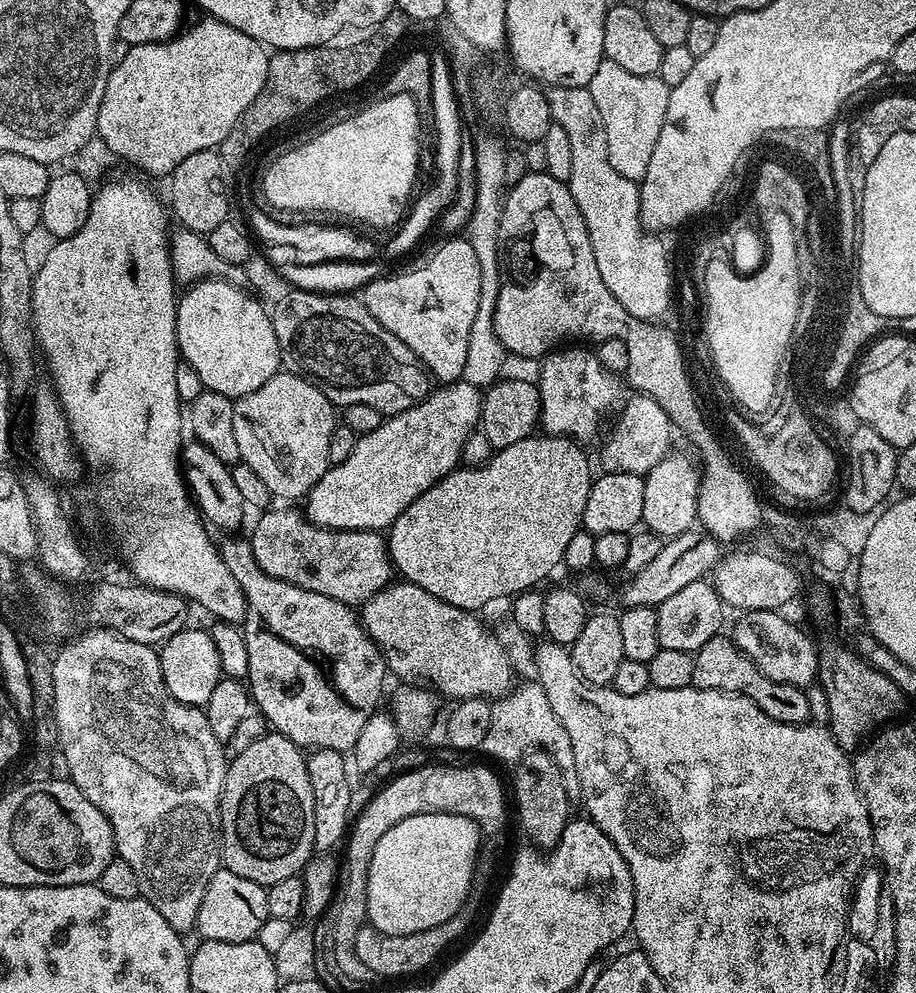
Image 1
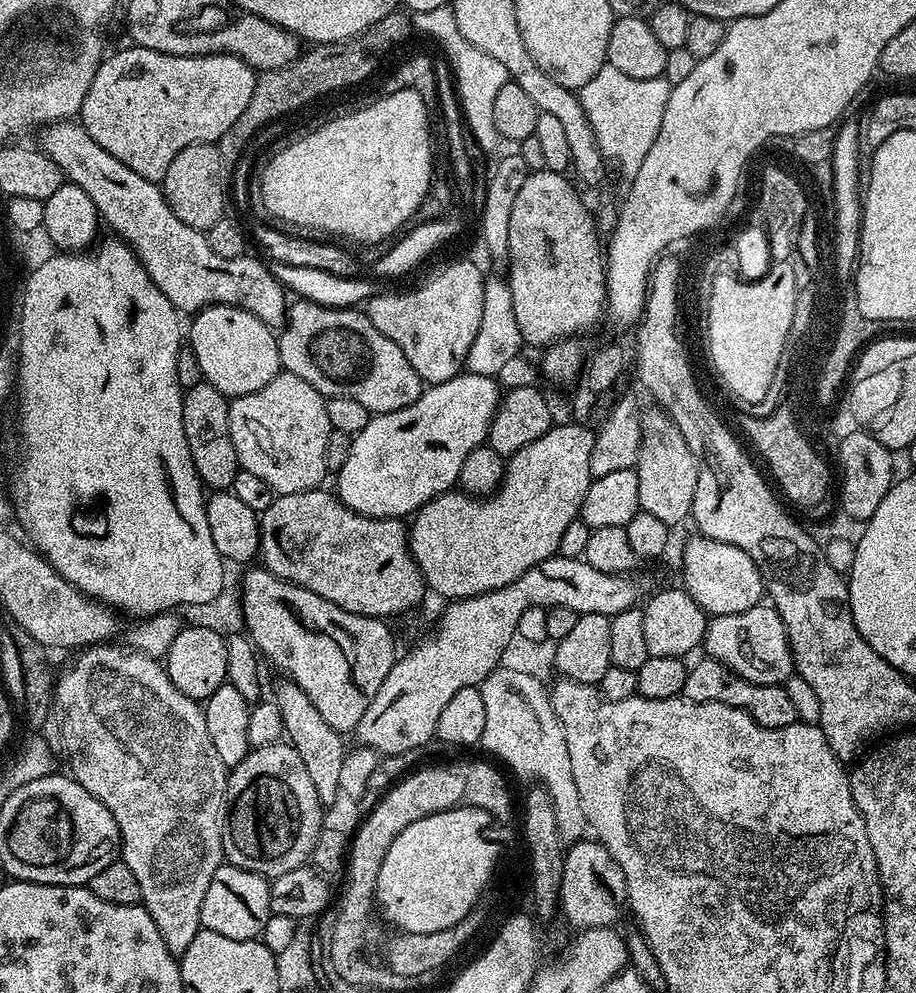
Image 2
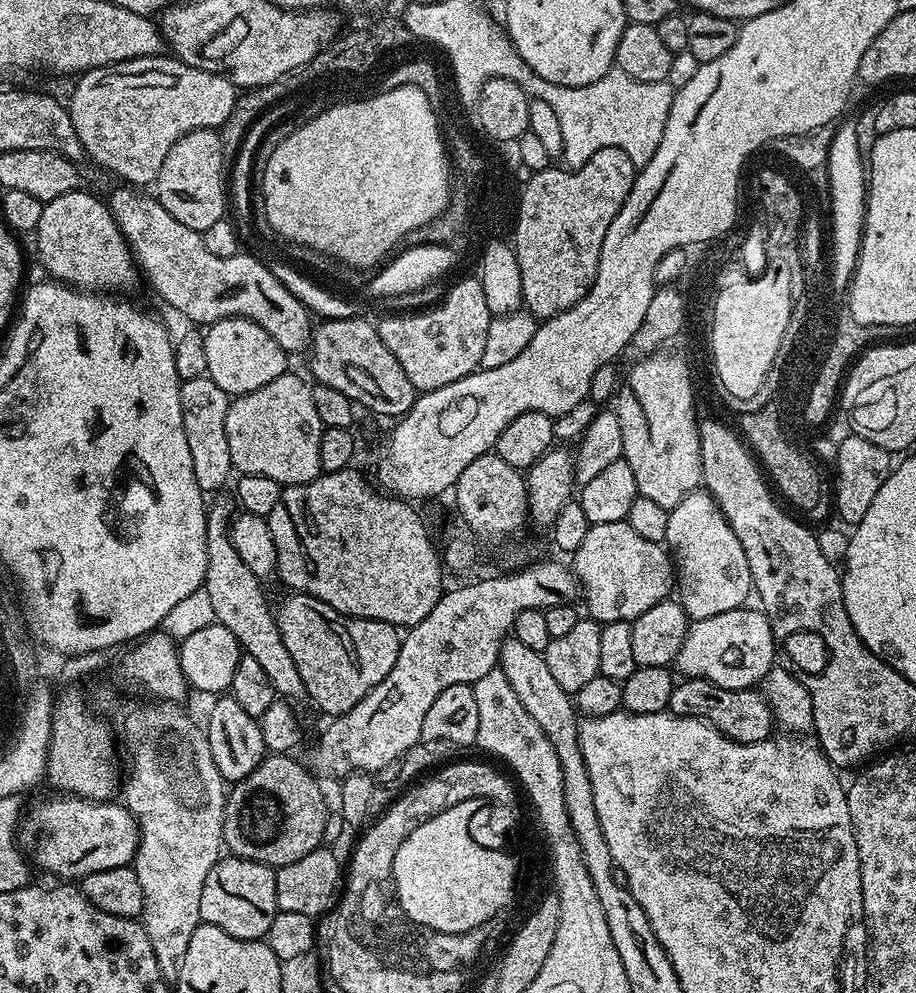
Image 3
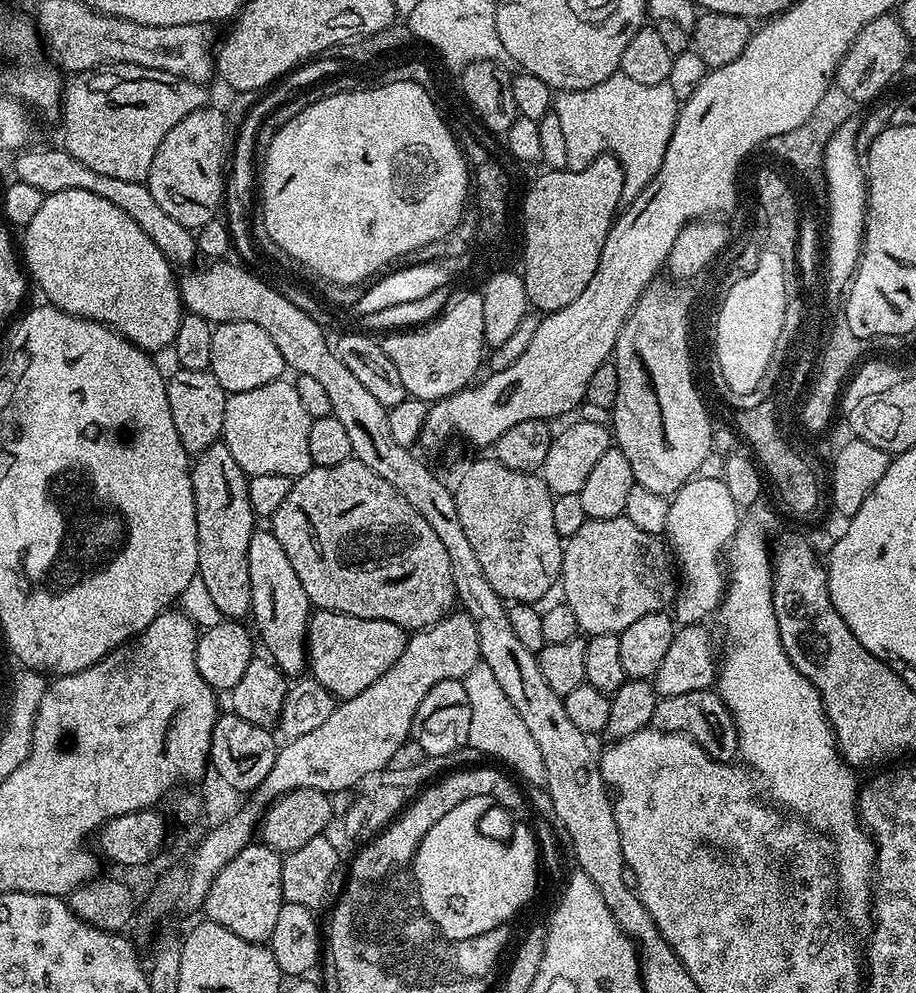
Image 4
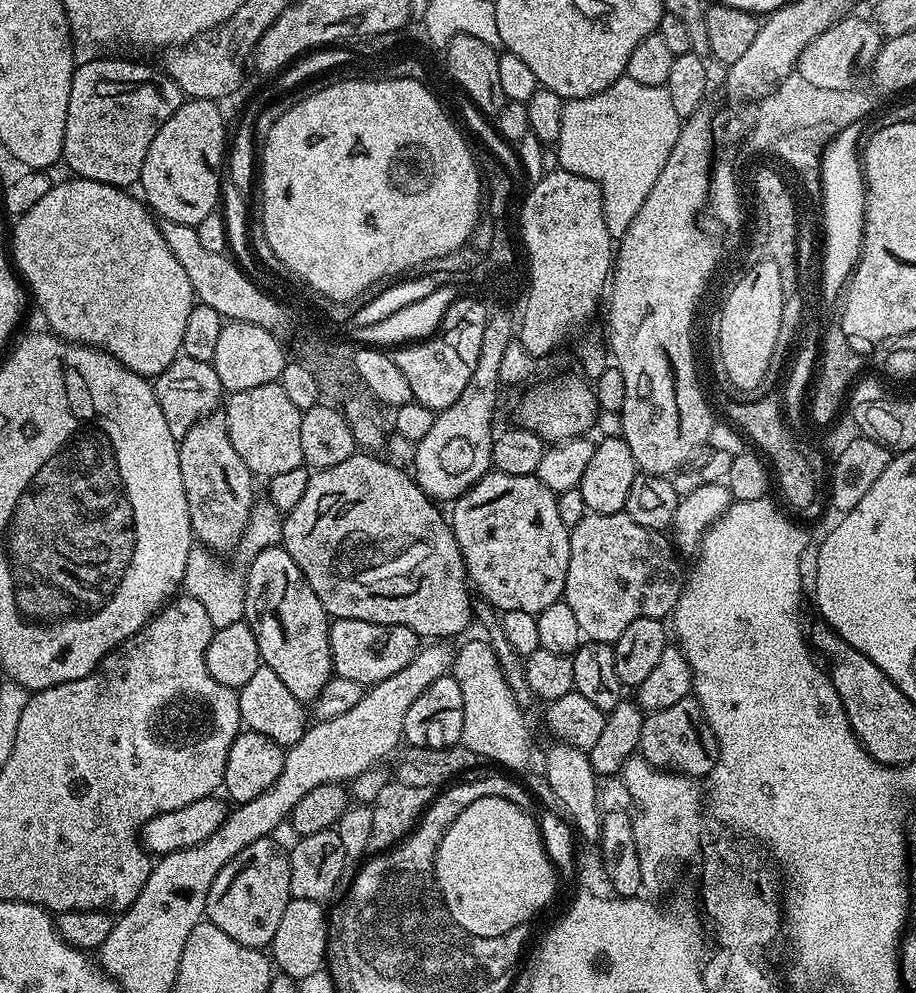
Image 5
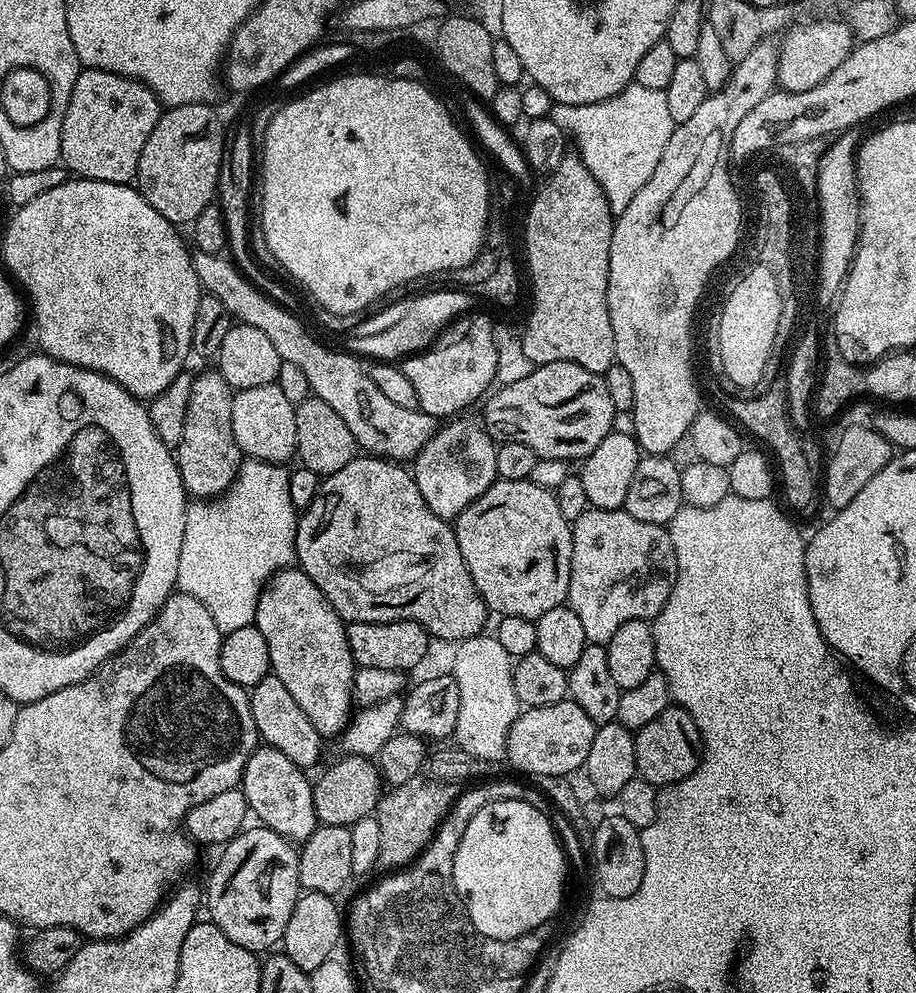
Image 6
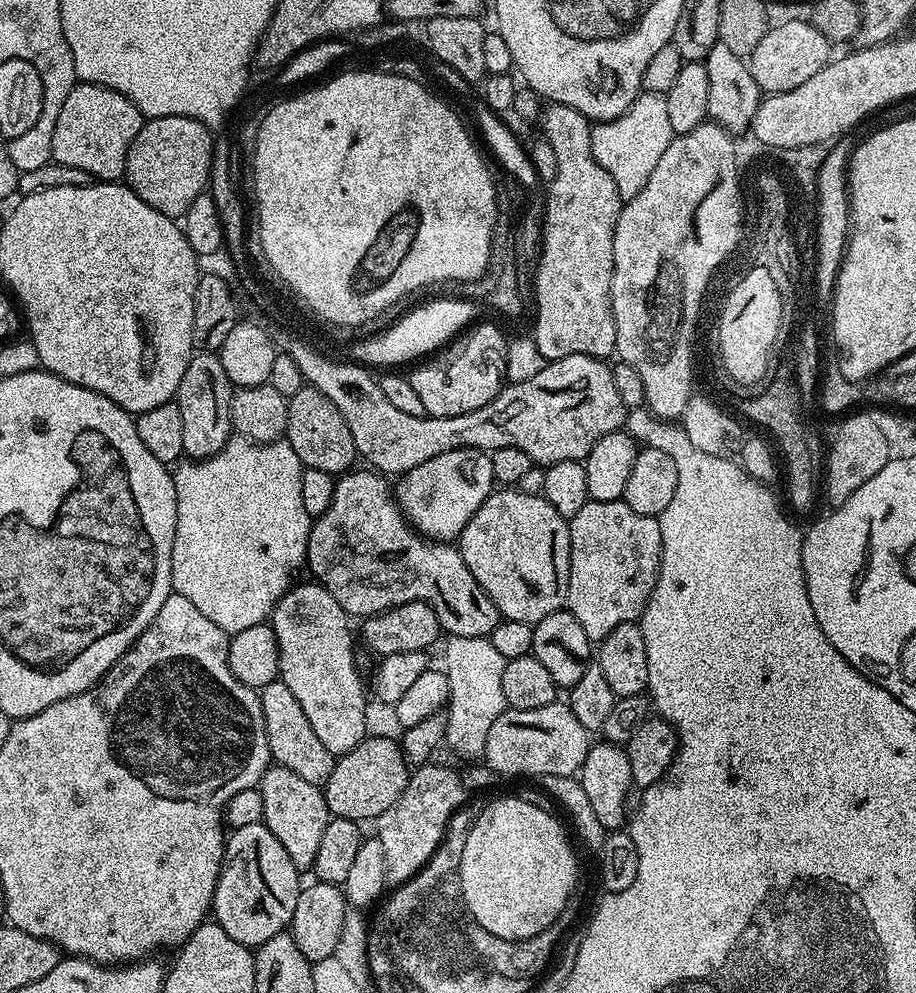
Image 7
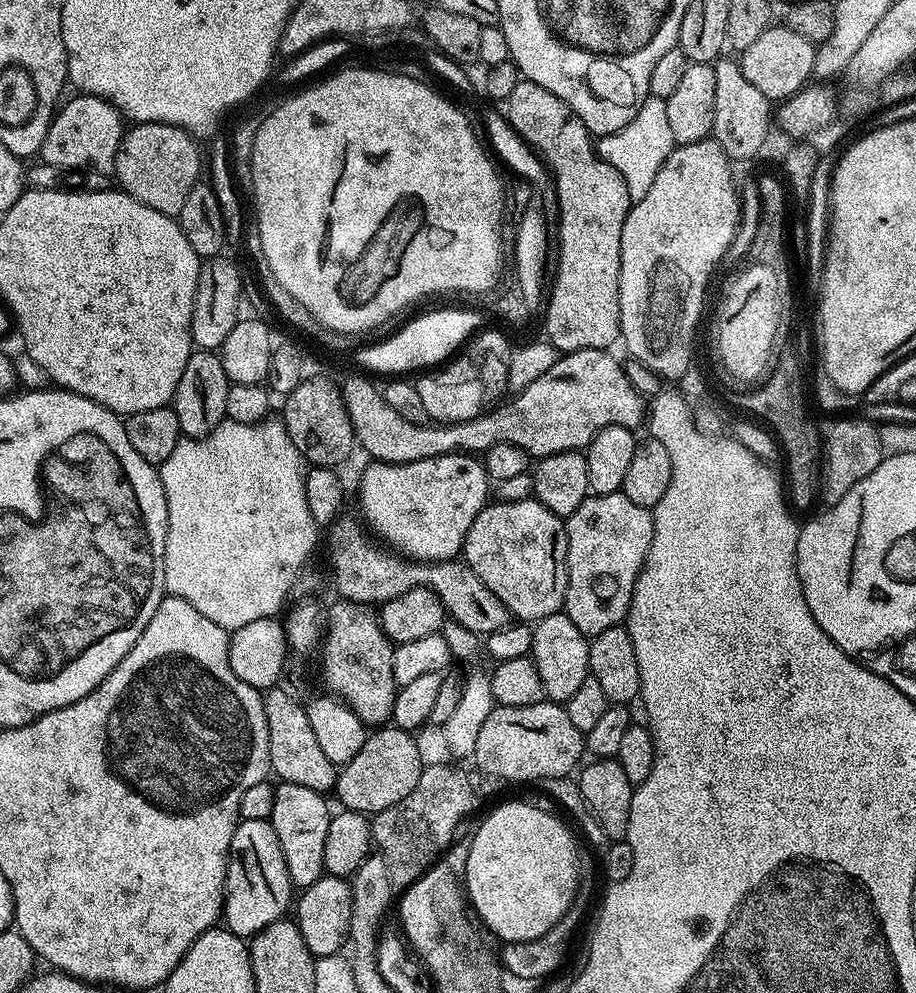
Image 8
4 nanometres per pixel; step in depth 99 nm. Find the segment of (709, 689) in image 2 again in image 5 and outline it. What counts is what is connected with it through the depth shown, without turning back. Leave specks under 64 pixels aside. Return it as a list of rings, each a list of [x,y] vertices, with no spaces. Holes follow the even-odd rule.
[[[689,698],[674,702],[674,706],[666,706],[666,710],[645,715],[638,752],[655,768],[682,772],[693,778],[706,778],[718,762],[720,744],[700,703]]]

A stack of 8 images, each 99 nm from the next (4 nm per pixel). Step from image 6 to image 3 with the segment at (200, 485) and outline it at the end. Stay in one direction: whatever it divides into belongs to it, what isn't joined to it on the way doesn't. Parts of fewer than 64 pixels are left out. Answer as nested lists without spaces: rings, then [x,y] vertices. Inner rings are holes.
[[[217,495],[217,500],[213,504],[211,501],[206,508],[206,574],[202,591],[210,598],[210,606],[214,606],[215,623],[226,626],[226,630],[238,638],[243,655],[255,658],[262,665],[277,697],[289,702],[303,701],[308,691],[302,682],[302,674],[298,674],[298,666],[294,666],[294,658],[290,658],[290,650],[286,650],[286,642],[282,642],[273,609],[268,609],[268,600],[260,585],[263,584],[261,577],[255,576],[244,565],[242,558],[238,558],[238,550],[234,550],[228,537],[234,504],[229,497],[228,501],[222,495]]]

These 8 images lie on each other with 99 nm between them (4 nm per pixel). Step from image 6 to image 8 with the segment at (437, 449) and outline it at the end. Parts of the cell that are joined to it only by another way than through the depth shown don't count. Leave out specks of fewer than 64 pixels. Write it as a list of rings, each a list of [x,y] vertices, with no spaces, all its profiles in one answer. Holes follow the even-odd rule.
[[[449,454],[447,456],[435,456],[434,458],[422,458],[418,462],[406,462],[405,464],[372,462],[369,465],[369,468],[360,476],[360,508],[364,511],[364,516],[362,515],[363,523],[370,529],[371,535],[377,541],[385,540],[385,542],[380,542],[387,545],[393,553],[399,554],[412,562],[448,562],[453,558],[459,557],[464,546],[464,539],[474,522],[474,518],[478,518],[478,514],[490,500],[490,481],[488,475],[484,472],[483,463],[472,454]]]

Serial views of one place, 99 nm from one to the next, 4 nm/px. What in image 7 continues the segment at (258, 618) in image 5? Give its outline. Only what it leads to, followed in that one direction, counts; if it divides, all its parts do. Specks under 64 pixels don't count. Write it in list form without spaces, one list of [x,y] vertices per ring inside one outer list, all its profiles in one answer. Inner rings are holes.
[[[311,582],[312,584],[293,583],[292,587],[280,597],[280,600],[272,607],[272,615],[270,623],[274,630],[274,638],[278,642],[278,654],[280,655],[280,674],[279,680],[286,682],[286,687],[294,694],[294,698],[298,698],[298,702],[302,705],[302,711],[306,714],[310,726],[314,730],[314,734],[322,742],[322,746],[326,746],[326,750],[330,750],[330,754],[337,758],[345,756],[350,750],[354,750],[354,746],[358,746],[363,742],[364,737],[369,735],[368,728],[368,700],[364,697],[364,684],[360,681],[360,674],[356,670],[356,660],[352,654],[352,636],[354,640],[354,628],[351,628],[350,617],[347,612],[342,610],[342,606],[338,606],[338,602],[334,602],[334,598],[330,594],[330,590],[326,590],[319,582]]]

